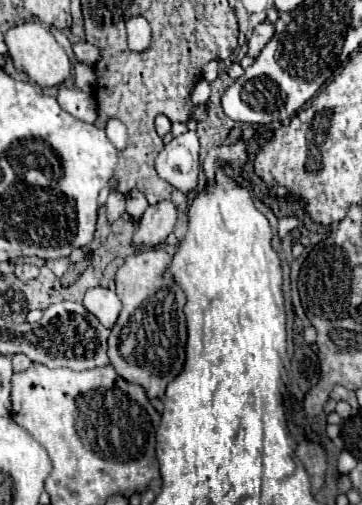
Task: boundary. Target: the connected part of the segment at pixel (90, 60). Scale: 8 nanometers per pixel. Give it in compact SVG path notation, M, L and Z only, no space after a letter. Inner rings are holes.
M79 42L79 44L73 44L73 52L75 52L75 58L87 66L95 66L97 60L101 58L101 50L99 46L91 44L91 42Z

